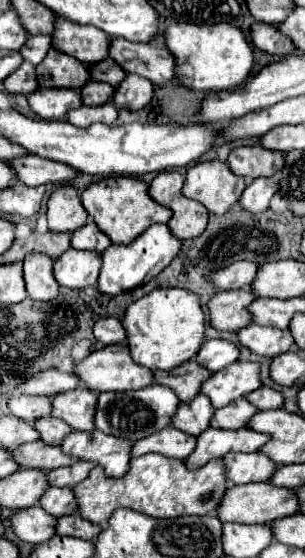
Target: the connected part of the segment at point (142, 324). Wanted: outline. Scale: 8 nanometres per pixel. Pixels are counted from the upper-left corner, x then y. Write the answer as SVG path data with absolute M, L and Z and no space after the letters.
M156 288L126 308L122 318L126 342L136 364L170 370L190 360L204 342L204 312L196 294L180 288Z

